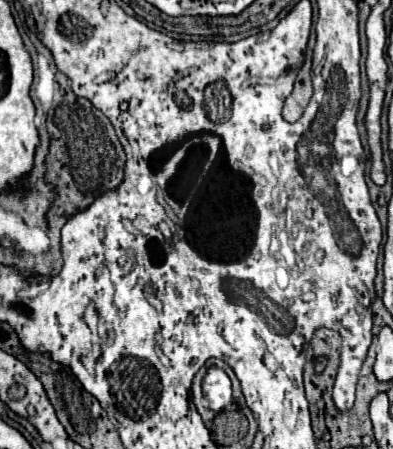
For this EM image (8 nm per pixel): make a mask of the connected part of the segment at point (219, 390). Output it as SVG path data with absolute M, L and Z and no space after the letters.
M210 368L204 382L204 396L210 400L210 408L214 412L220 412L222 408L226 408L232 402L232 388L230 388L230 378L218 370L218 368Z

